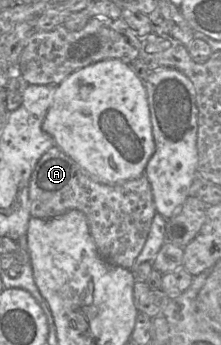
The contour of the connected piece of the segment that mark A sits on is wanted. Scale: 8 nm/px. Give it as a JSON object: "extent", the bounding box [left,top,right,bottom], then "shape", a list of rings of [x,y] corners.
{"extent":[29,146,156,269],"shape":[[[52,146],[38,160],[29,180],[29,208],[32,217],[49,219],[76,209],[87,218],[90,233],[100,255],[109,263],[130,269],[148,237],[156,208],[152,188],[145,174],[124,183],[102,184],[90,179],[58,146]]]}

